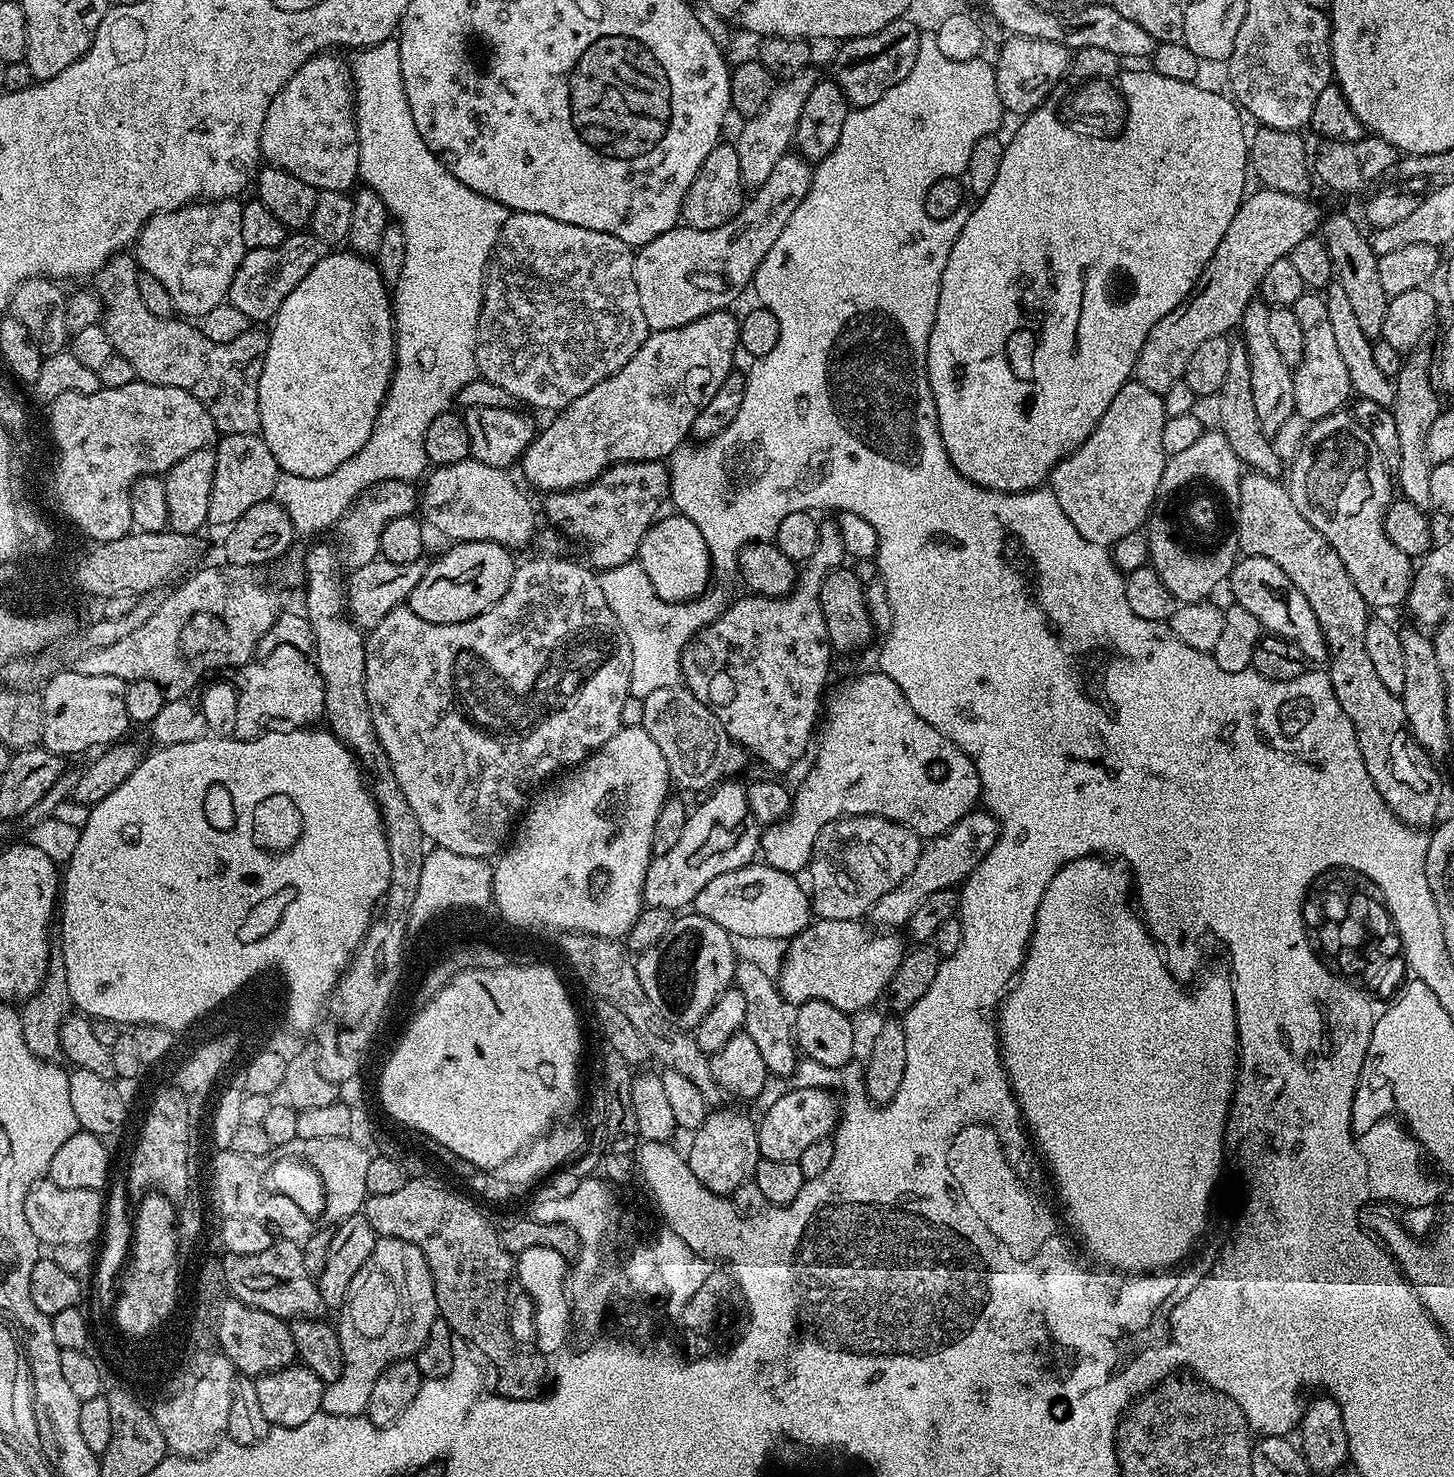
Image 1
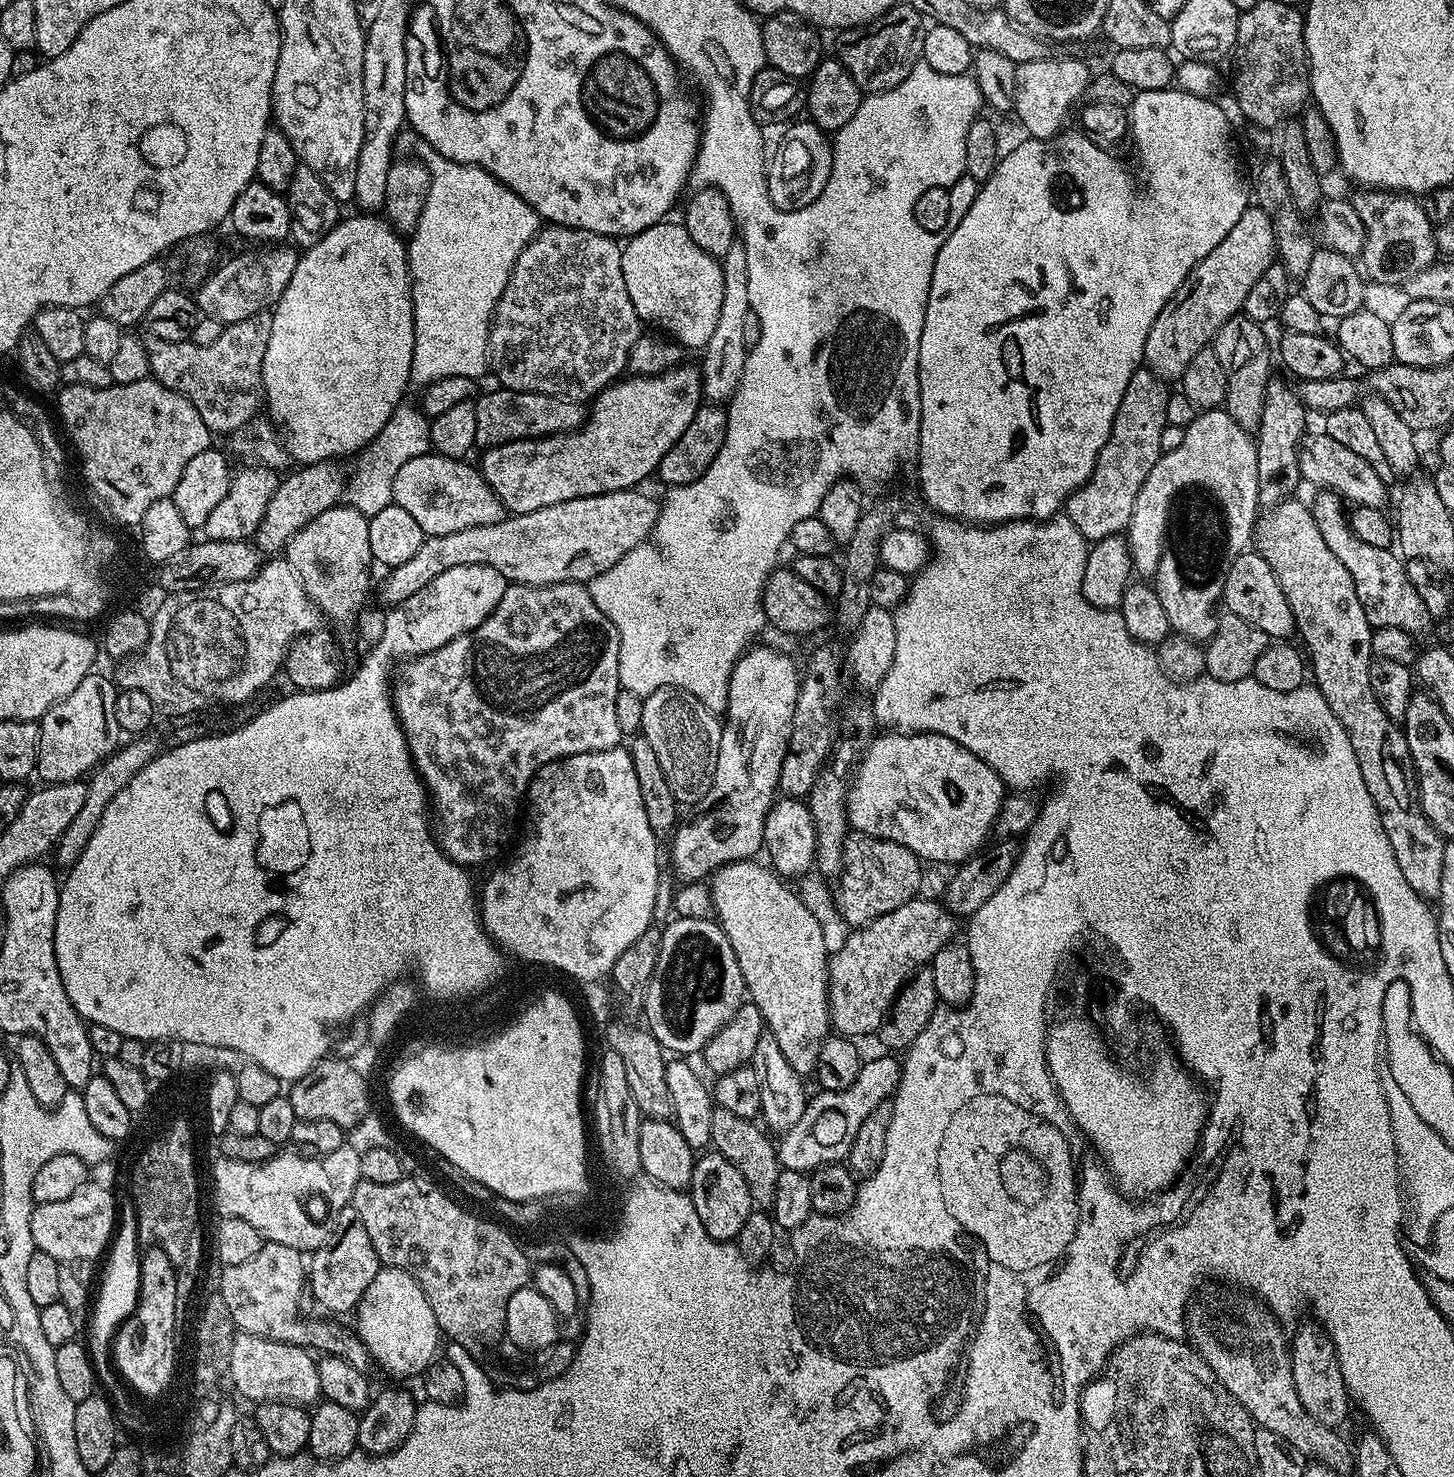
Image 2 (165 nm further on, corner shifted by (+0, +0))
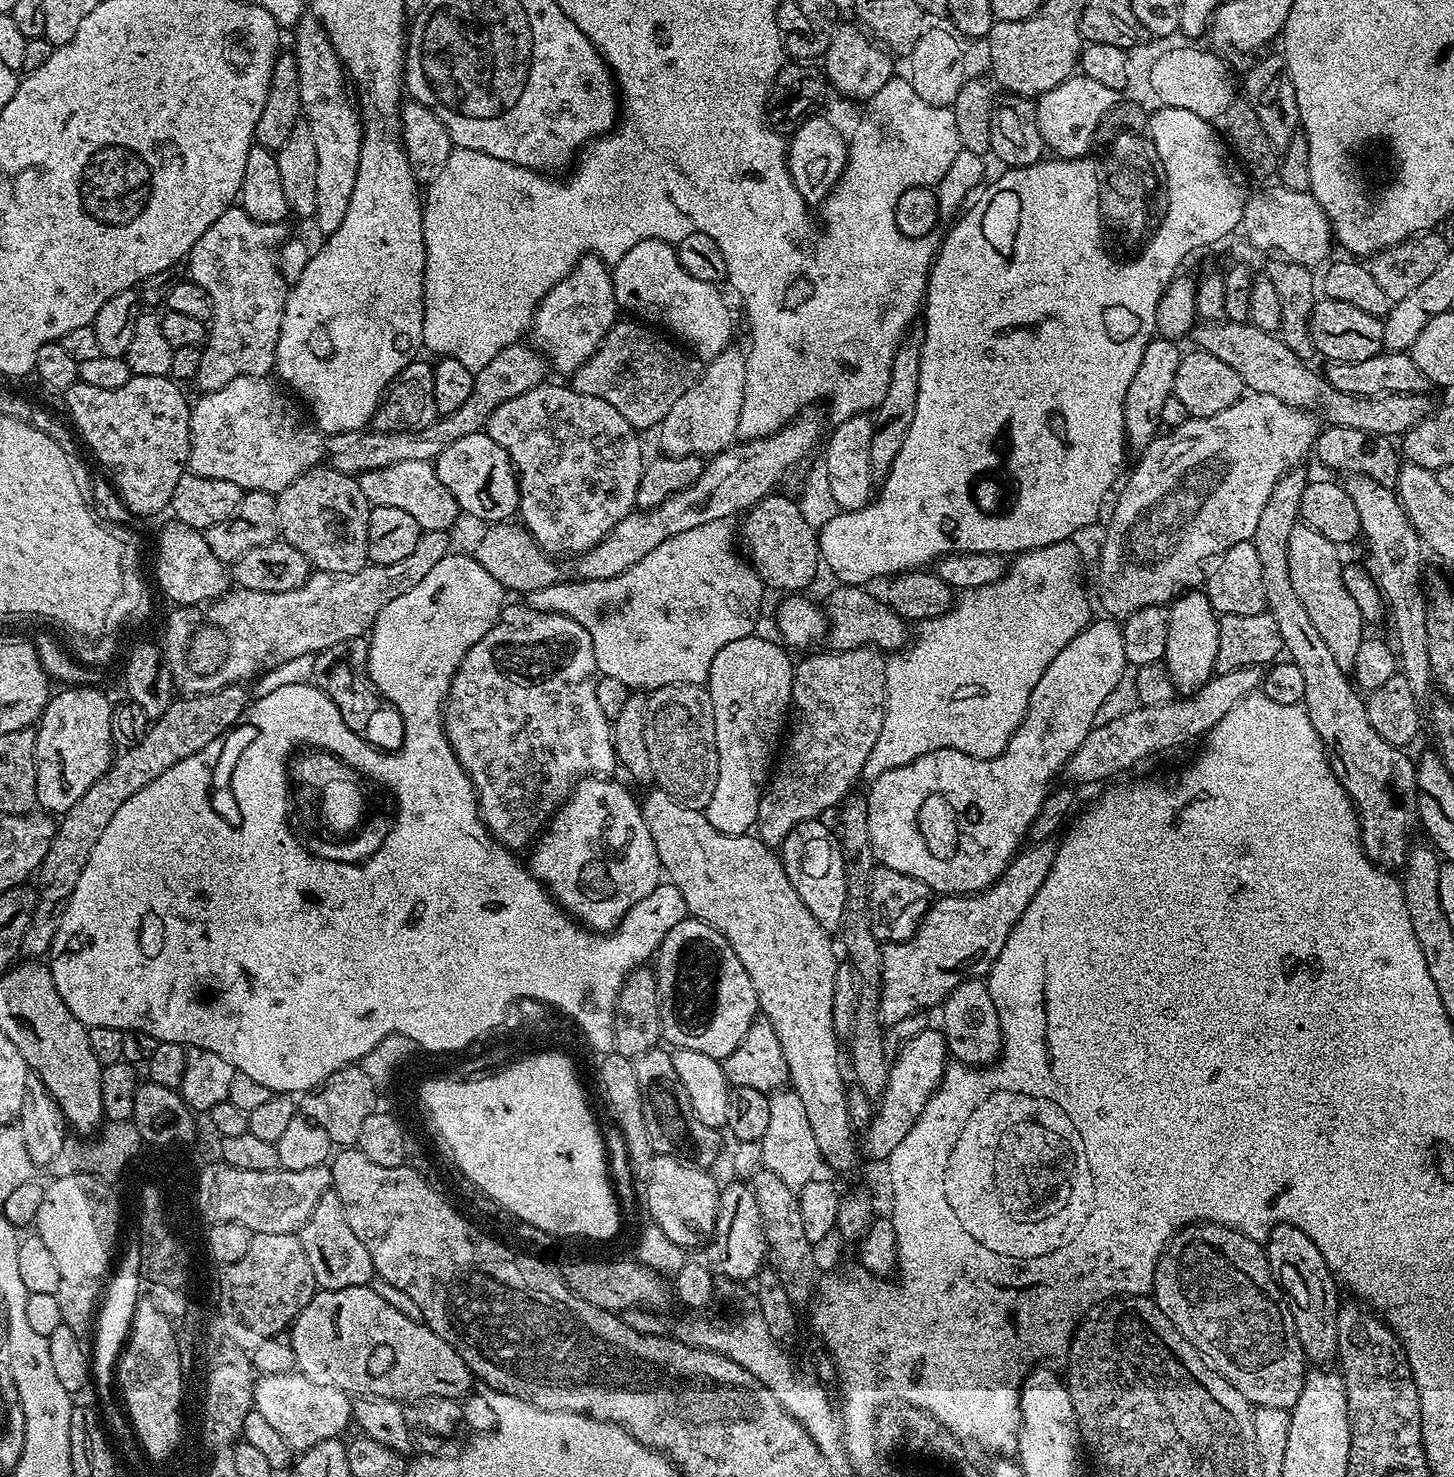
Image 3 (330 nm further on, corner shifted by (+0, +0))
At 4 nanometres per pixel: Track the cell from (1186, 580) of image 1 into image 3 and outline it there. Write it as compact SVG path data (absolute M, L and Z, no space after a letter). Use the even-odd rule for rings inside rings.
M1189 590L1172 601L1168 608L1168 621L1170 622L1170 631L1166 633L1166 654L1162 662L1168 667L1168 673L1181 693L1191 694L1197 692L1204 683L1212 679L1216 672L1220 616L1212 609L1212 604L1203 591Z

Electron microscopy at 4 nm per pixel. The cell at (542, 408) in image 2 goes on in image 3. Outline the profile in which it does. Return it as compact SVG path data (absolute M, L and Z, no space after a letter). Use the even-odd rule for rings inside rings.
M545 382L526 390L526 394L518 394L518 398L502 402L490 414L486 431L512 459L520 481L519 519L545 552L589 552L636 508L646 455L640 449L637 429L610 402L575 392L567 383Z

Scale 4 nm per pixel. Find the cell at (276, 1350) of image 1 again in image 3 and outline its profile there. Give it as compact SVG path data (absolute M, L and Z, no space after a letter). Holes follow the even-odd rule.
M299 1370L260 1376L253 1383L253 1409L262 1414L262 1418L266 1418L266 1422L270 1422L270 1426L274 1426L274 1430L282 1434L282 1438L286 1438L286 1446L290 1446L296 1454L310 1450L310 1446L316 1446L318 1442L343 1437L343 1432L352 1424L352 1401L353 1397L349 1393L334 1387L333 1384L322 1386Z

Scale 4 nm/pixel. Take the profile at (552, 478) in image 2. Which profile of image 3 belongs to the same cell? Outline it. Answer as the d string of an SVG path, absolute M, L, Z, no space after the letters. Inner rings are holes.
M487 431L466 434L466 438L450 442L450 446L446 446L446 450L442 450L442 454L436 456L434 463L438 482L442 482L442 486L446 486L446 490L454 494L454 502L458 502L465 517L473 516L476 520L488 520L484 522L508 522L517 515L520 506L520 481L512 466L512 459L498 442L494 442L494 438L488 436Z

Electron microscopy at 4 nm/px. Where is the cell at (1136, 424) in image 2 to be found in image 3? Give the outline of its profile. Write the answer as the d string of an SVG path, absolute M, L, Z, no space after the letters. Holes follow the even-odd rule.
M1153 338L1146 346L1146 354L1142 354L1142 362L1138 362L1138 370L1134 370L1134 378L1130 378L1130 390L1126 390L1124 403L1124 434L1129 449L1142 450L1150 446L1155 436L1159 436L1162 406L1166 398L1173 395L1174 374L1178 374L1178 362L1182 355L1180 346L1174 340Z

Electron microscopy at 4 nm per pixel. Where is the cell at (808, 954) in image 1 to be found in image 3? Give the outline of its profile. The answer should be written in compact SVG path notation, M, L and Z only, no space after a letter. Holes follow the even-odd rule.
M1055 839L1041 840L1033 845L1033 848L1021 851L1008 865L1003 876L996 883L989 884L983 892L967 896L944 894L933 899L912 937L897 944L888 942L883 945L880 983L880 1020L883 1024L887 1026L894 1022L902 1022L902 1018L910 1018L921 1010L928 1010L924 1008L932 1008L935 1004L936 1007L943 1005L944 999L971 976L987 977L998 954L1002 954L1002 946L1006 946L1006 938L1010 938L1010 930L1014 930L1018 918L1026 914L1026 906L1030 906L1034 894L1042 890L1042 882L1046 882L1046 874L1056 860L1058 844Z

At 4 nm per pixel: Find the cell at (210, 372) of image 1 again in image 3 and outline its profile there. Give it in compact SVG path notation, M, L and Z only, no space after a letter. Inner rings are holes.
M233 206L188 251L187 275L192 283L203 286L210 305L210 327L194 377L201 393L218 390L234 378L268 376L275 369L276 343L290 287L276 265L280 245L290 236L284 227L283 223L258 222L244 208Z

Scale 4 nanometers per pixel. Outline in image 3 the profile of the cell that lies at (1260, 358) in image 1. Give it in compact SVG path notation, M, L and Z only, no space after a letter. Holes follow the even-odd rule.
M1300 466L1293 468L1274 486L1274 494L1270 494L1270 502L1266 502L1262 509L1252 535L1252 545L1258 550L1262 565L1266 610L1274 622L1278 622L1287 659L1293 660L1298 670L1302 670L1306 681L1304 709L1310 714L1314 730L1318 730L1332 773L1356 806L1356 815L1360 818L1360 842L1365 852L1373 864L1385 870L1400 870L1413 843L1412 831L1418 828L1416 766L1403 747L1386 742L1378 730L1370 726L1365 697L1354 687L1346 669L1338 666L1326 642L1322 642L1314 622L1310 622L1310 614L1306 614L1306 606L1302 606L1302 598L1298 598L1294 590L1294 582L1290 582L1290 533L1301 519L1299 503L1310 481L1304 470Z

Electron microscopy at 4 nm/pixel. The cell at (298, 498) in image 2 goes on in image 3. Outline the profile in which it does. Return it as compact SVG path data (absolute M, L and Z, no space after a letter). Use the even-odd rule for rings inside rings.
M517 342L498 350L498 354L494 354L494 358L490 358L490 362L486 362L486 366L482 366L480 371L475 373L474 390L470 398L466 398L462 406L452 413L441 415L430 426L413 432L365 431L349 439L352 441L336 456L335 467L348 476L356 476L375 468L393 465L394 462L407 460L432 462L438 454L442 454L442 450L446 450L446 446L450 446L450 442L458 442L458 438L466 438L466 434L485 431L490 414L494 414L494 410L498 410L502 402L518 398L518 394L526 394L526 390L534 390L534 386L545 383L547 376L544 375L550 372L548 361L536 351L535 347L525 344Z

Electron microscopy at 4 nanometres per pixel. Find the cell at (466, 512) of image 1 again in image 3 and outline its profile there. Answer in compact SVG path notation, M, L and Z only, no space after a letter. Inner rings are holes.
M427 460L418 462L394 462L390 466L375 468L369 472L359 473L360 489L366 494L369 504L373 506L398 506L398 510L406 510L418 522L425 532L448 532L462 513L458 502L454 502L454 494L438 482L435 463Z

